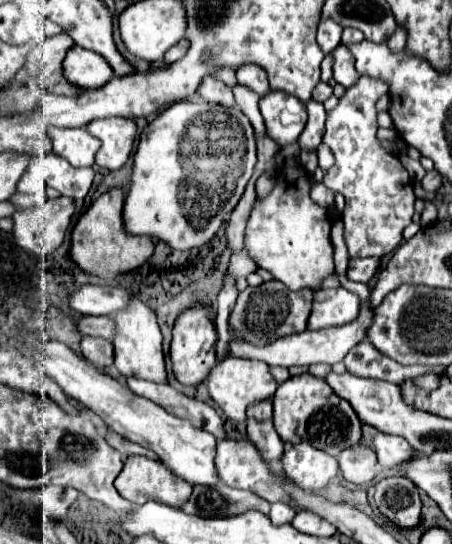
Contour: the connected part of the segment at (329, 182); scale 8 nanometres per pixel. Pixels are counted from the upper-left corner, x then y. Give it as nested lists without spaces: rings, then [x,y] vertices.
[[[360,77],[356,85],[348,87],[346,93],[340,97],[338,105],[328,111],[326,115],[326,133],[324,133],[324,143],[332,149],[336,163],[328,169],[324,175],[322,183],[330,187],[332,191],[338,191],[346,199],[346,207],[342,211],[342,221],[366,221],[366,257],[382,257],[394,251],[402,243],[402,231],[412,223],[414,215],[414,189],[408,171],[402,167],[400,159],[394,153],[388,153],[380,147],[380,141],[376,139],[376,101],[388,93],[386,83],[382,79],[370,79],[370,77]]]

